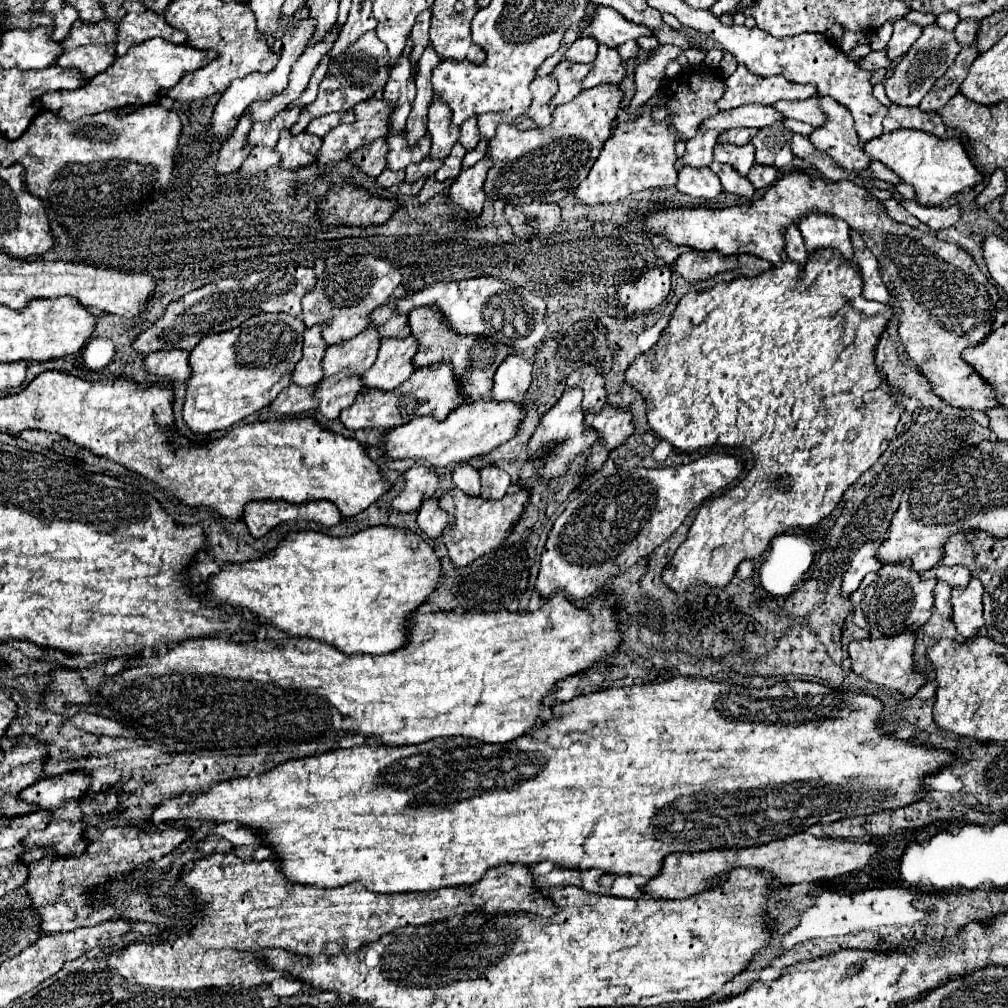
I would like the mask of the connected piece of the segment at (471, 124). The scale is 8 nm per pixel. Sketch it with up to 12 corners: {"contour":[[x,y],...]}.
{"contour":[[477,118],[465,120],[461,124],[459,142],[467,150],[477,146],[479,128]]}

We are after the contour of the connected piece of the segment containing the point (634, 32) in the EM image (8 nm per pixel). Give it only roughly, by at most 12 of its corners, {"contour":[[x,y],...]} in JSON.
{"contour":[[589,4],[581,36],[617,48],[641,36],[653,36],[645,26],[625,20],[613,8]]}

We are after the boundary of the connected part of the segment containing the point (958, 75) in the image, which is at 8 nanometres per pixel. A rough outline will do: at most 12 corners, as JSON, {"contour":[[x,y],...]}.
{"contour":[[977,42],[963,48],[919,108],[937,112],[965,80],[979,56]]}

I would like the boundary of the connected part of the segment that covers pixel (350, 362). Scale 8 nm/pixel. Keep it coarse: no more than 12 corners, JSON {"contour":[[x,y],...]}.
{"contour":[[377,326],[327,348],[325,378],[341,370],[361,374],[377,358]]}

